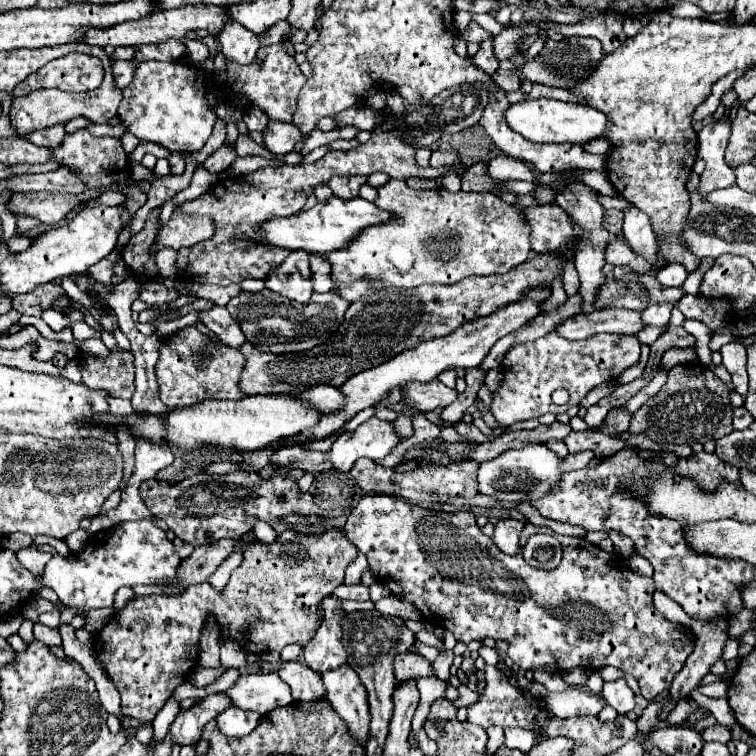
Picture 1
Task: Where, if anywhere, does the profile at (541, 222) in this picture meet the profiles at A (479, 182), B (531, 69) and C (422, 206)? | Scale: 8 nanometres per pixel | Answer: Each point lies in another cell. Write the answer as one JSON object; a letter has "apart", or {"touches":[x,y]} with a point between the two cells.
{"A":"apart","B":"apart","C":{"touches":[531,229]}}

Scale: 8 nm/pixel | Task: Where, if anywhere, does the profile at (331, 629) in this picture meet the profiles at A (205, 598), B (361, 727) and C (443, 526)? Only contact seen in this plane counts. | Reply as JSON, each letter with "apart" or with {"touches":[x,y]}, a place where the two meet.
{"A":{"touches":[312,637]},"B":{"touches":[334,669]},"C":"apart"}

